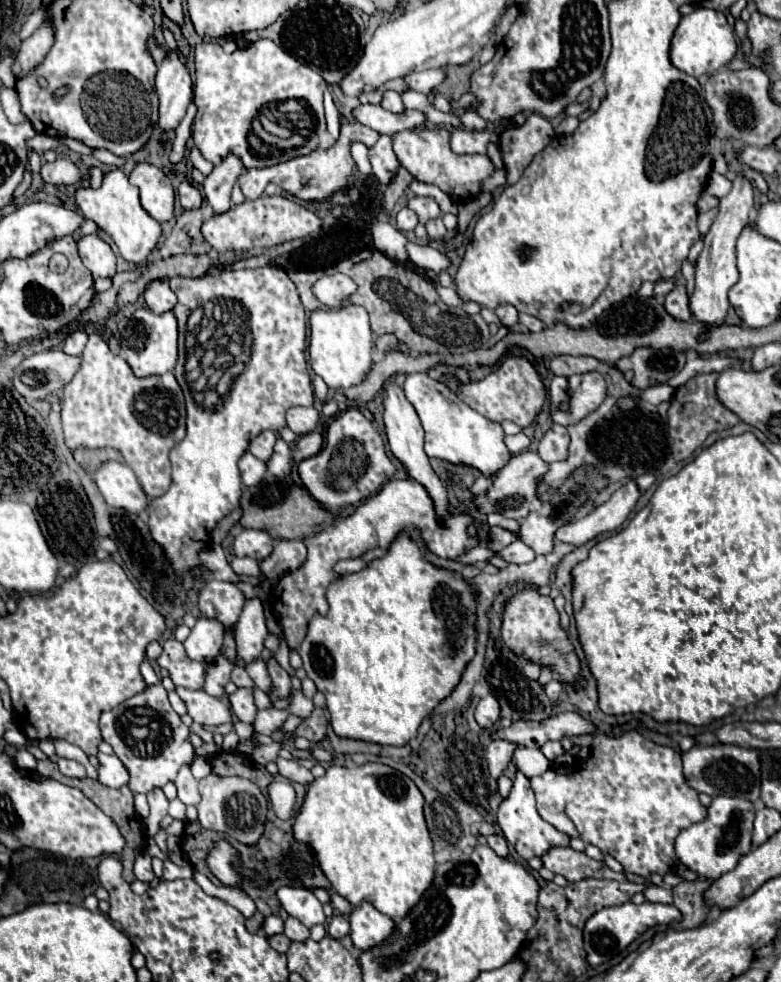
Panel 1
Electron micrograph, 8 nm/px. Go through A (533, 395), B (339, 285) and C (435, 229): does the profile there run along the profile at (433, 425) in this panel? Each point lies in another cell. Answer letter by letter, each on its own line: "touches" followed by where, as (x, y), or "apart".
A: touches (468, 404)
B: apart
C: apart

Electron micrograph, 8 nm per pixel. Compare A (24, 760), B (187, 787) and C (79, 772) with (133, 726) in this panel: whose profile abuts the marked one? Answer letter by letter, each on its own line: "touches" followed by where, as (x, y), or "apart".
A: apart
B: touches (179, 771)
C: apart

